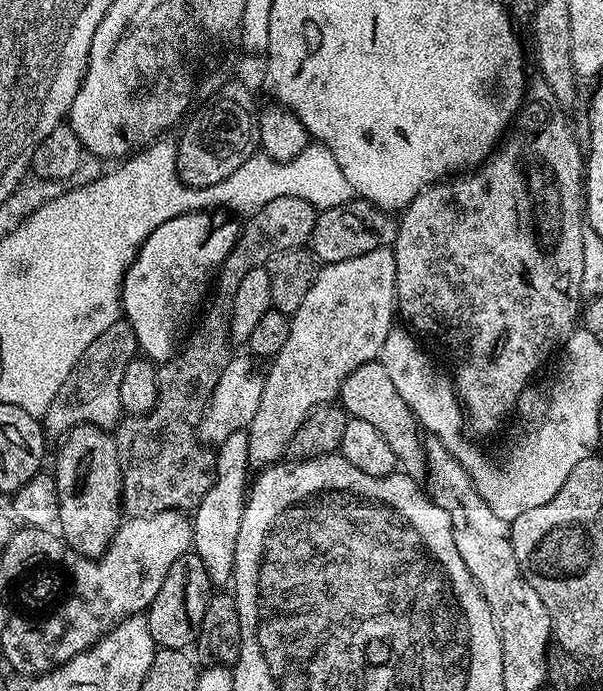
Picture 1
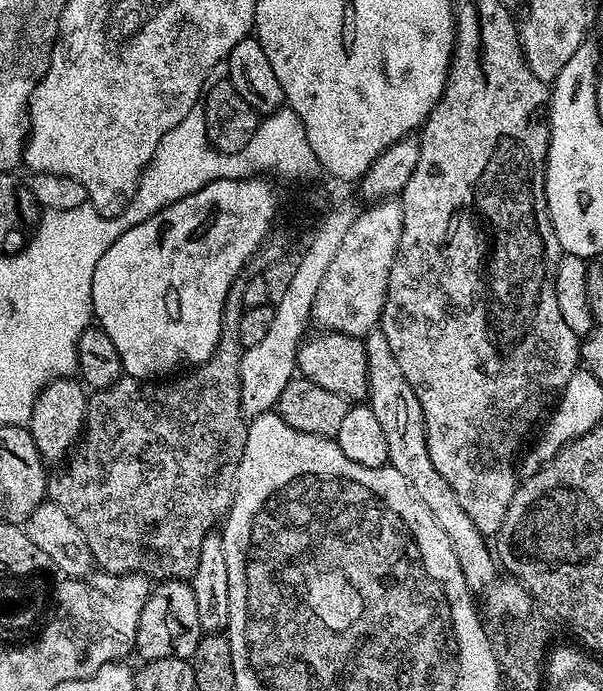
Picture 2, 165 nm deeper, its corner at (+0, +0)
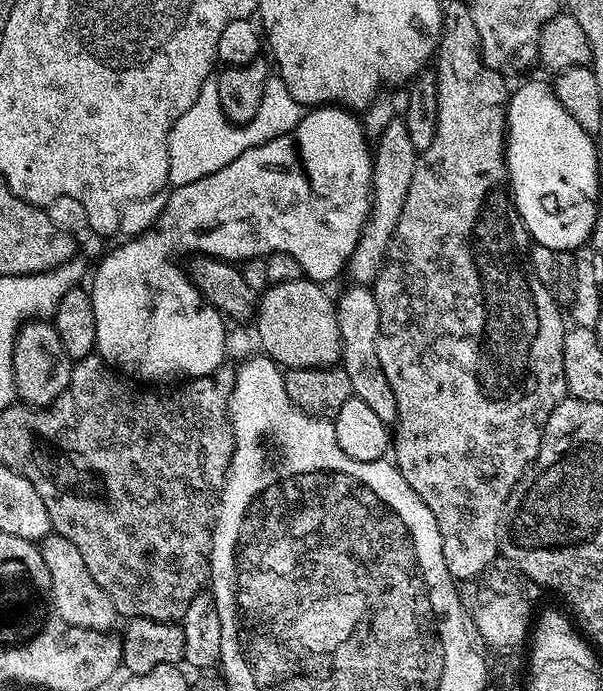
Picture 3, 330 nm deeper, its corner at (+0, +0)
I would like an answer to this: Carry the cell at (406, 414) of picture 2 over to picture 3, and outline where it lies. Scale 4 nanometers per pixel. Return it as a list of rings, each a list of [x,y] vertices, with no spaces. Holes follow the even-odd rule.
[[[351,286],[335,301],[338,330],[340,331],[340,358],[346,375],[350,377],[353,396],[358,397],[382,422],[395,425],[398,402],[394,398],[394,390],[390,382],[386,382],[386,374],[382,370],[382,362],[378,362],[378,338],[380,337],[380,319],[378,318],[378,302],[374,298],[371,287]]]

